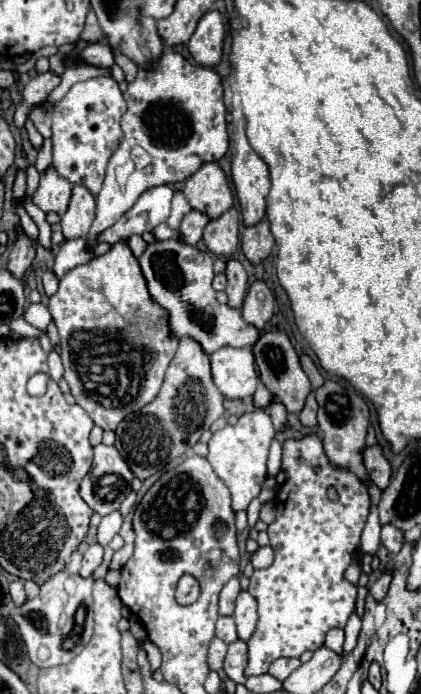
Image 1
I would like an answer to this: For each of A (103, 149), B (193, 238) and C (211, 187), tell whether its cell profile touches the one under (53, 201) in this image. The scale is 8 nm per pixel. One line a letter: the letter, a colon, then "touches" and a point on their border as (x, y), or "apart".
A: touches (61, 175)
B: apart
C: apart

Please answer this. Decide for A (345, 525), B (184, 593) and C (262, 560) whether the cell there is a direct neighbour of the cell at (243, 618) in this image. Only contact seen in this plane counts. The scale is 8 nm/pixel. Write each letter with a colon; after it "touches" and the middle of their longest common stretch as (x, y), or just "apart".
A: touches (257, 614)
B: apart
C: apart

